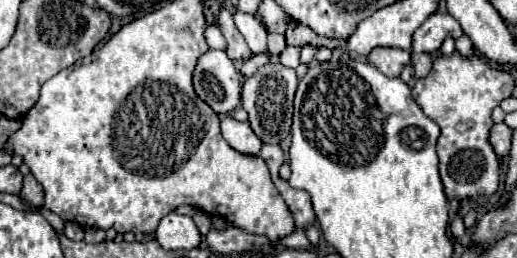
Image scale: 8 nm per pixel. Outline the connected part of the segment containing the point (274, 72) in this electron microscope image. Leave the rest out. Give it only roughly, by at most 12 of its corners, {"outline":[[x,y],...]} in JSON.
{"outline":[[271,59],[243,83],[243,109],[267,145],[289,135],[297,73]]}

